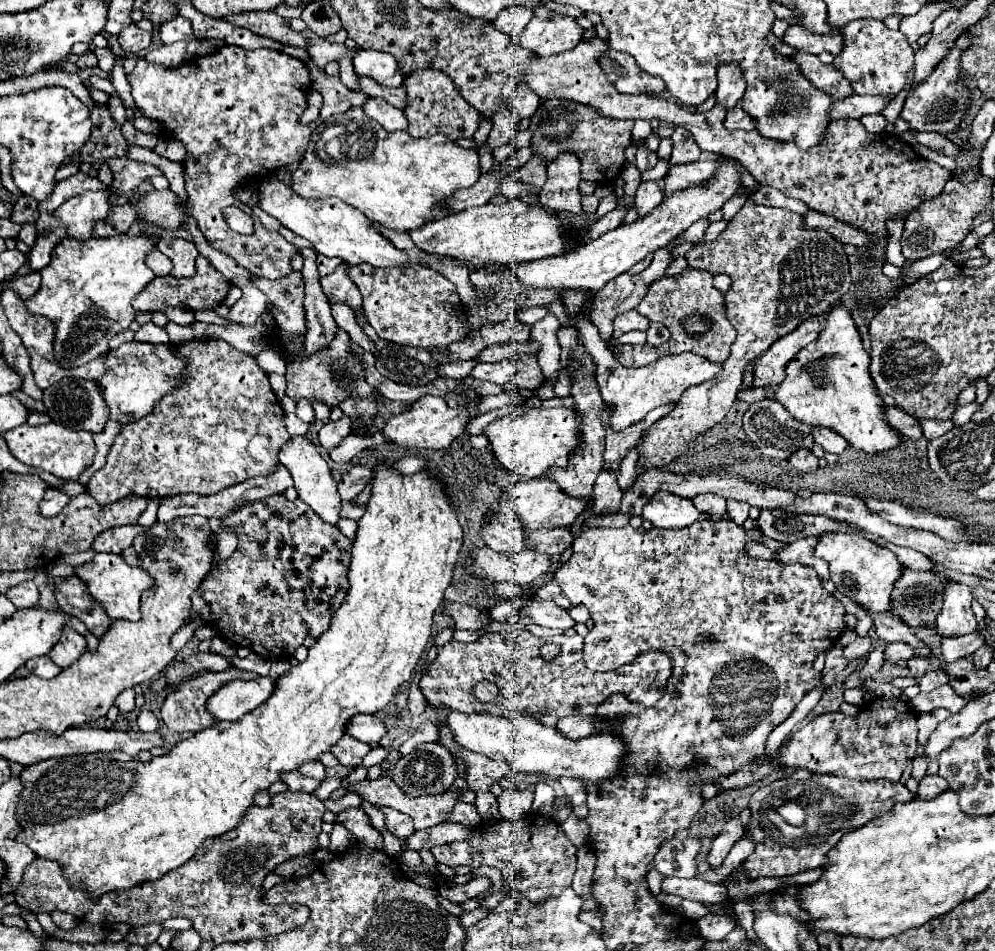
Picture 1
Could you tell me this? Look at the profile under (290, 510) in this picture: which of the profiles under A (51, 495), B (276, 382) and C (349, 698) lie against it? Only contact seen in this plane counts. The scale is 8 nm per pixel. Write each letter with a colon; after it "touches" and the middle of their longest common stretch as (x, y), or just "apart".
A: apart
B: apart
C: touches (345, 593)

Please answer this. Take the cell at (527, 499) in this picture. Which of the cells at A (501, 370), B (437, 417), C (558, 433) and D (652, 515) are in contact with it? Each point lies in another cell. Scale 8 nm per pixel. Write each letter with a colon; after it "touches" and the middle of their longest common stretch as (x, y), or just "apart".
A: apart
B: apart
C: touches (531, 479)
D: apart

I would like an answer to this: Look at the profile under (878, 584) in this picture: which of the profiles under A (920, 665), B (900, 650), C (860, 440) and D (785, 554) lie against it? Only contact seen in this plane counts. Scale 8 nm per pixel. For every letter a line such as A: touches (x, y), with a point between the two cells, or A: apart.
A: apart
B: apart
C: apart
D: touches (821, 558)

